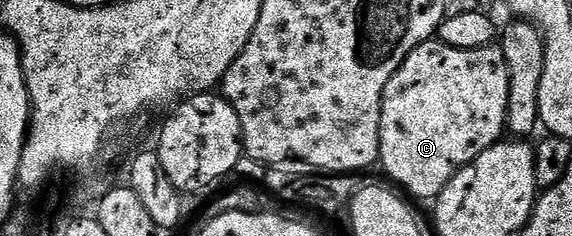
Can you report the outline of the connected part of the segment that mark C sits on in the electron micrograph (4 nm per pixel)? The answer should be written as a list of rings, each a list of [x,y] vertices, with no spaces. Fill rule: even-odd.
[[[439,39],[422,43],[394,71],[390,83],[386,83],[380,112],[379,168],[384,168],[409,198],[431,202],[440,196],[458,171],[474,163],[482,151],[505,136],[509,95],[506,55],[495,44],[481,49],[459,49],[443,45]]]

